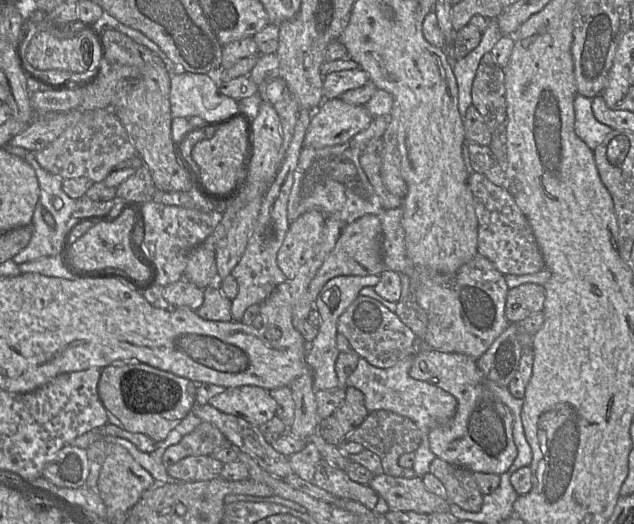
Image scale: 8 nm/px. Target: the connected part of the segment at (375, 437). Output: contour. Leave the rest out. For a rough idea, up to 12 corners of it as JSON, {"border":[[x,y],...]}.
{"border":[[387,410],[370,412],[346,442],[375,453],[383,472],[413,478],[398,459],[421,443],[417,425]]}

